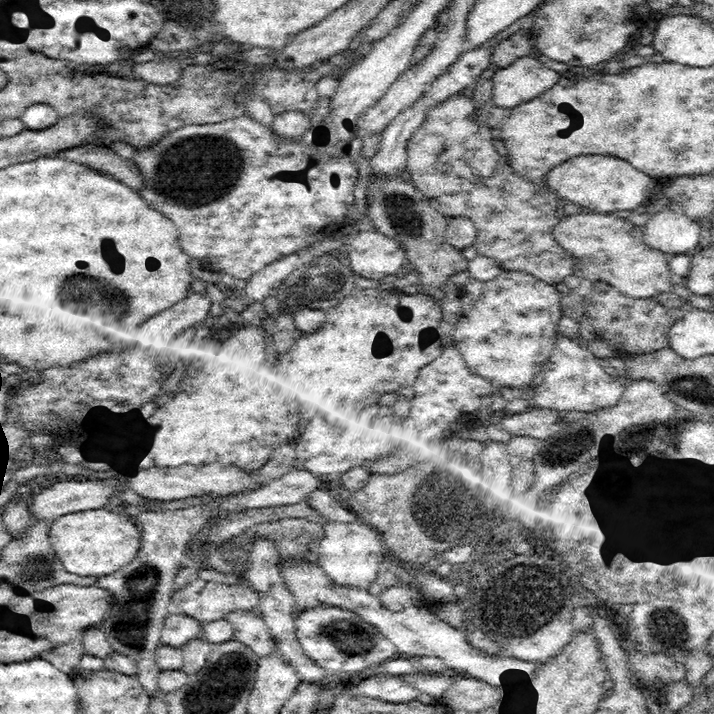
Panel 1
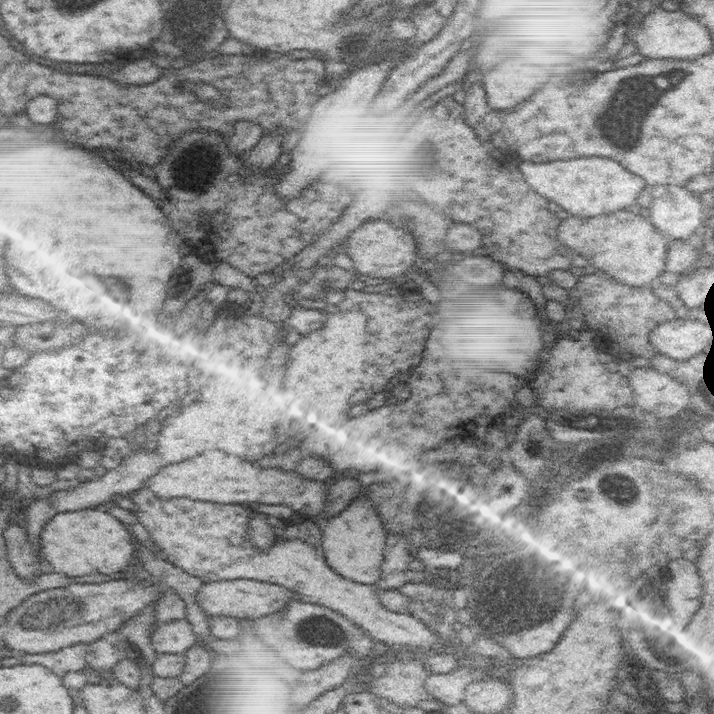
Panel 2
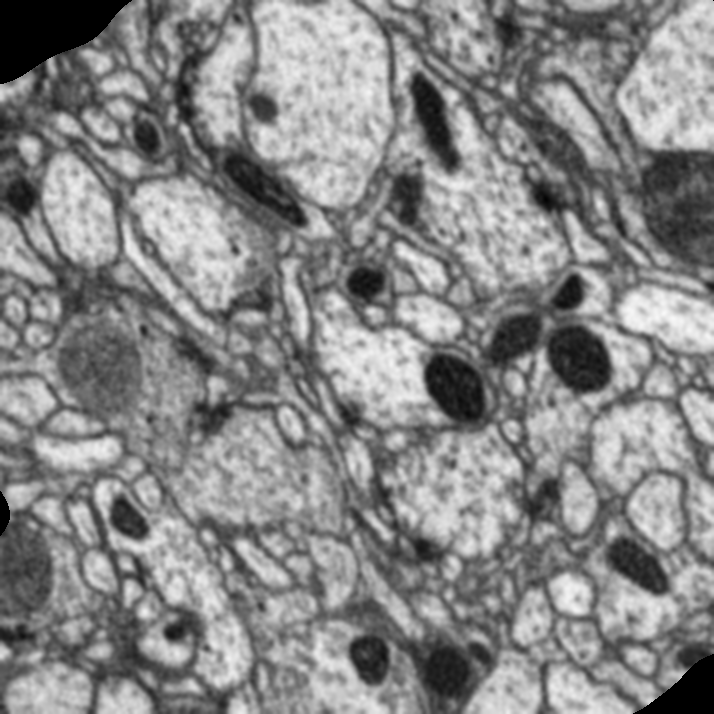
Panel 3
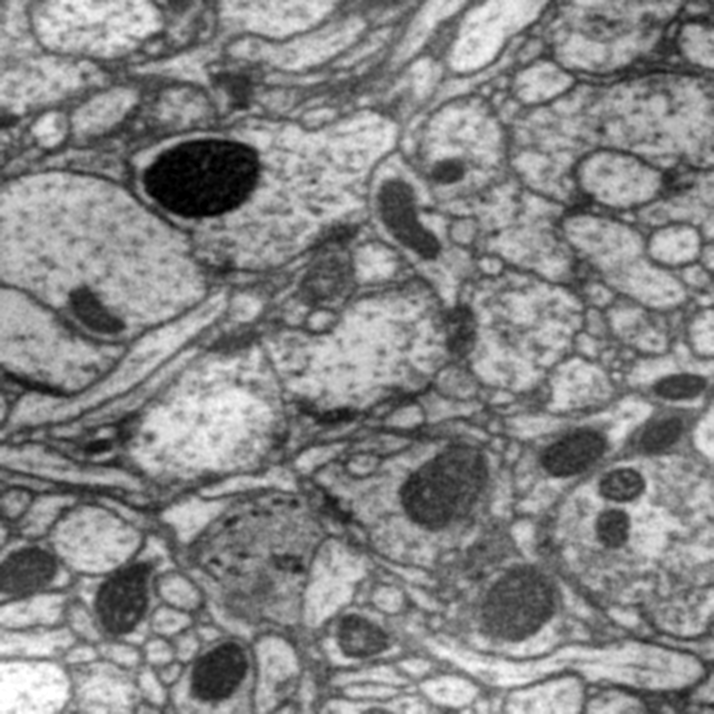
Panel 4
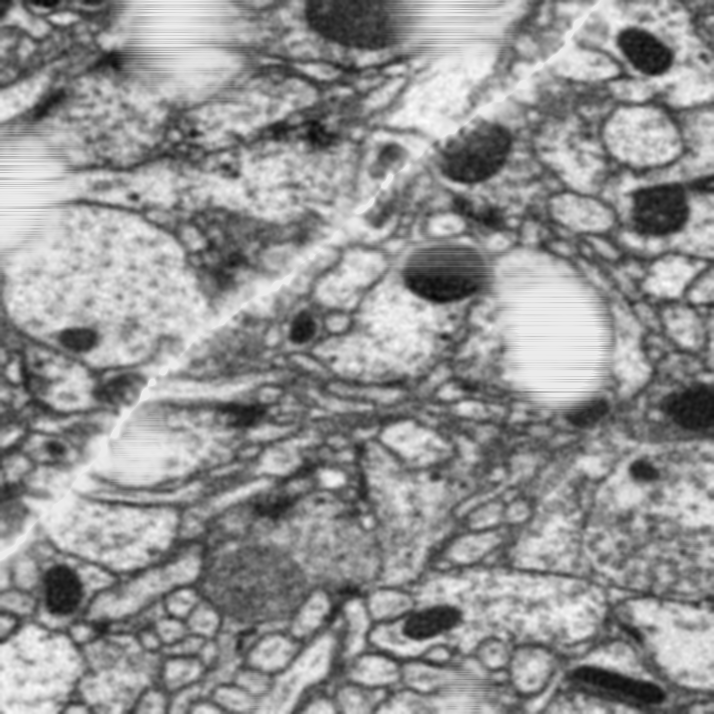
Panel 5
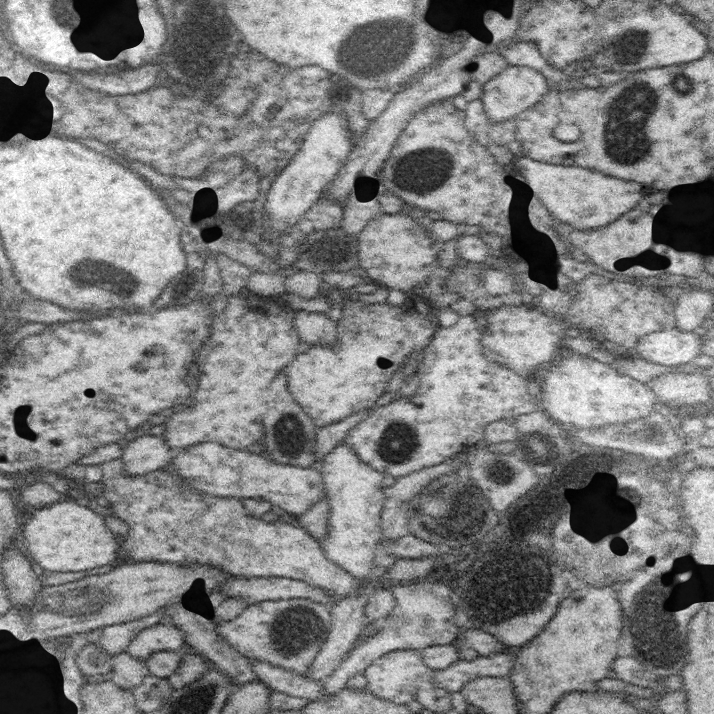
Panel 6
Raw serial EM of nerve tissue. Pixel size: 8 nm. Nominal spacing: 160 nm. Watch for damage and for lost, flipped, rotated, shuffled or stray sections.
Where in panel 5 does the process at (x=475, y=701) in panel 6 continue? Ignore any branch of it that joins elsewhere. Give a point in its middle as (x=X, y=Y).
(x=422, y=675)

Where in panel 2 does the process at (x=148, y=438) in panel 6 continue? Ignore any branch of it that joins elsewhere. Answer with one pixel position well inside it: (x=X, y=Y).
(x=130, y=476)

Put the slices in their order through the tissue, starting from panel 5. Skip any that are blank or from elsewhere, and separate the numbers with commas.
5, 3, 4, 1, 2, 6

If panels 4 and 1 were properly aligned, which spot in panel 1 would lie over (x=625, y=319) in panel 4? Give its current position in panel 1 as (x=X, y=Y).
(x=617, y=316)

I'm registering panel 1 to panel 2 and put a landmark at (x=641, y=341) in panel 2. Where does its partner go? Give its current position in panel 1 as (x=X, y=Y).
(x=641, y=343)

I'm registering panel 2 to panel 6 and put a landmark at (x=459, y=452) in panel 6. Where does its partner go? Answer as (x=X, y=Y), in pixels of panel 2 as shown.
(x=451, y=448)

